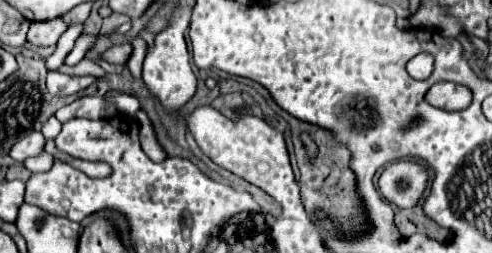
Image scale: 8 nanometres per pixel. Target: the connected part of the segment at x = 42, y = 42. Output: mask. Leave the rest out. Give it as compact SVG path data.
M61 18L47 20L47 22L31 22L31 28L27 32L27 42L35 46L55 46L59 36L67 30Z

